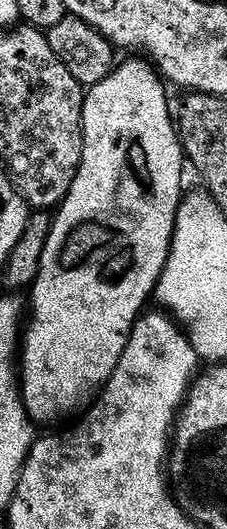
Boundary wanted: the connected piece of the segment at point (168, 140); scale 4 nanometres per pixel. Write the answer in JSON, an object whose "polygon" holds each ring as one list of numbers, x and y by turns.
{"polygon":[[125,57,125,59,116,64,113,70,109,72,109,75,103,81,98,83,88,84,87,90,84,92,85,100,81,106,81,160,77,166,77,172,75,173,75,181,71,181,71,189,67,189,67,193,61,198,61,202,57,204,55,210,52,212,51,218,53,224,51,229,47,233,47,245,43,245,43,257,39,257,39,273,35,277,33,286,31,288,31,294,33,294,33,304,28,304,27,315,33,320,24,324,23,330,19,336,19,390,21,392,21,404,25,406,25,413,29,416,30,420,34,424,40,425,40,423,57,423,60,419,65,419,68,415,76,416,78,414,77,407,84,408,86,405,93,402,95,396,100,392,101,388,105,386,105,383,111,377,111,373,115,369,115,365,119,361,119,357,123,353,123,349,127,345,127,337,131,333,134,321,137,320,137,316,142,314,144,305,148,299,154,294,157,279,161,275,163,265,167,261,169,256,169,243,173,239,173,222,177,216,177,206,180,205,183,198,183,190,181,191,181,163,183,164,183,152,181,150,181,141,177,134,176,126,171,122,171,111,169,115,169,99,165,96,166,84,163,82,160,75,157,74,152,62,146,61,141,57]]}

